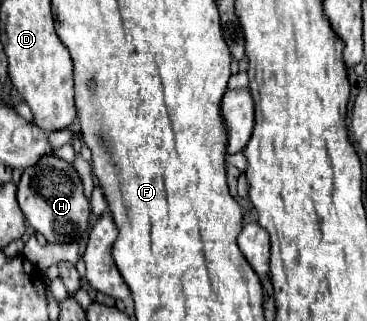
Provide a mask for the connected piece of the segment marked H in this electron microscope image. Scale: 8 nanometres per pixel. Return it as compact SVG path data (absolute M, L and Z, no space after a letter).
M45 157L37 165L23 171L17 183L17 203L25 215L25 219L41 233L49 243L65 243L65 241L79 241L81 235L89 227L91 207L87 197L83 195L81 179L69 163L61 161L59 157Z

